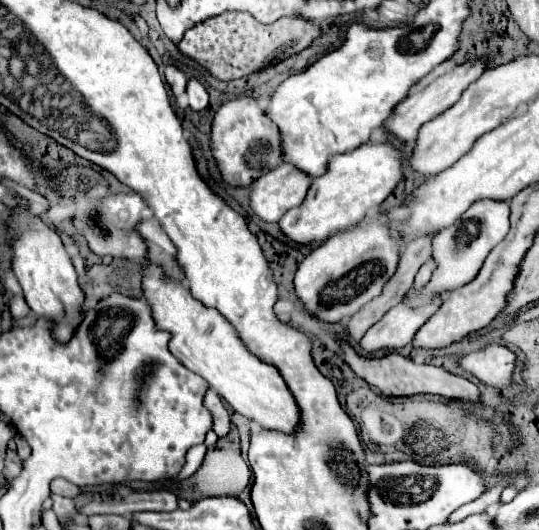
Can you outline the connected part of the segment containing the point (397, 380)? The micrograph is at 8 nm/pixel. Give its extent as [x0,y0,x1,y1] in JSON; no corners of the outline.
[341,341,479,403]

